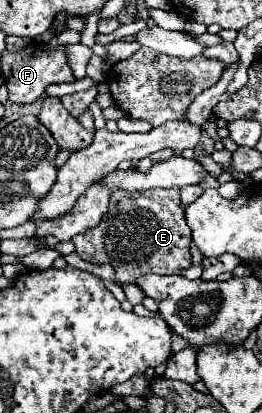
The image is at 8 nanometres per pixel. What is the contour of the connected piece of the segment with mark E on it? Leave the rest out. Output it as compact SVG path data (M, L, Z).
M152 189L152 191L114 191L110 207L102 221L72 237L76 253L90 263L108 263L116 271L116 279L132 283L134 275L160 273L180 275L192 265L190 257L190 227L180 205L180 189Z

